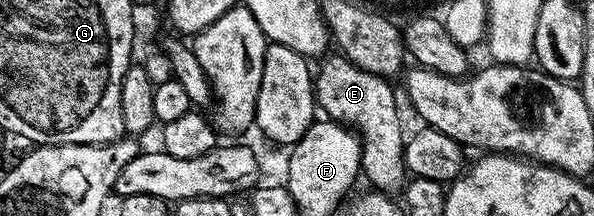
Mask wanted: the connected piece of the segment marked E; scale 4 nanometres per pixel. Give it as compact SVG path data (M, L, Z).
M339 52L319 59L314 70L316 104L329 119L339 120L354 128L360 140L360 164L363 177L373 182L380 192L399 191L406 182L404 144L406 130L400 127L400 110L396 107L396 94L392 82L374 72L358 68Z

